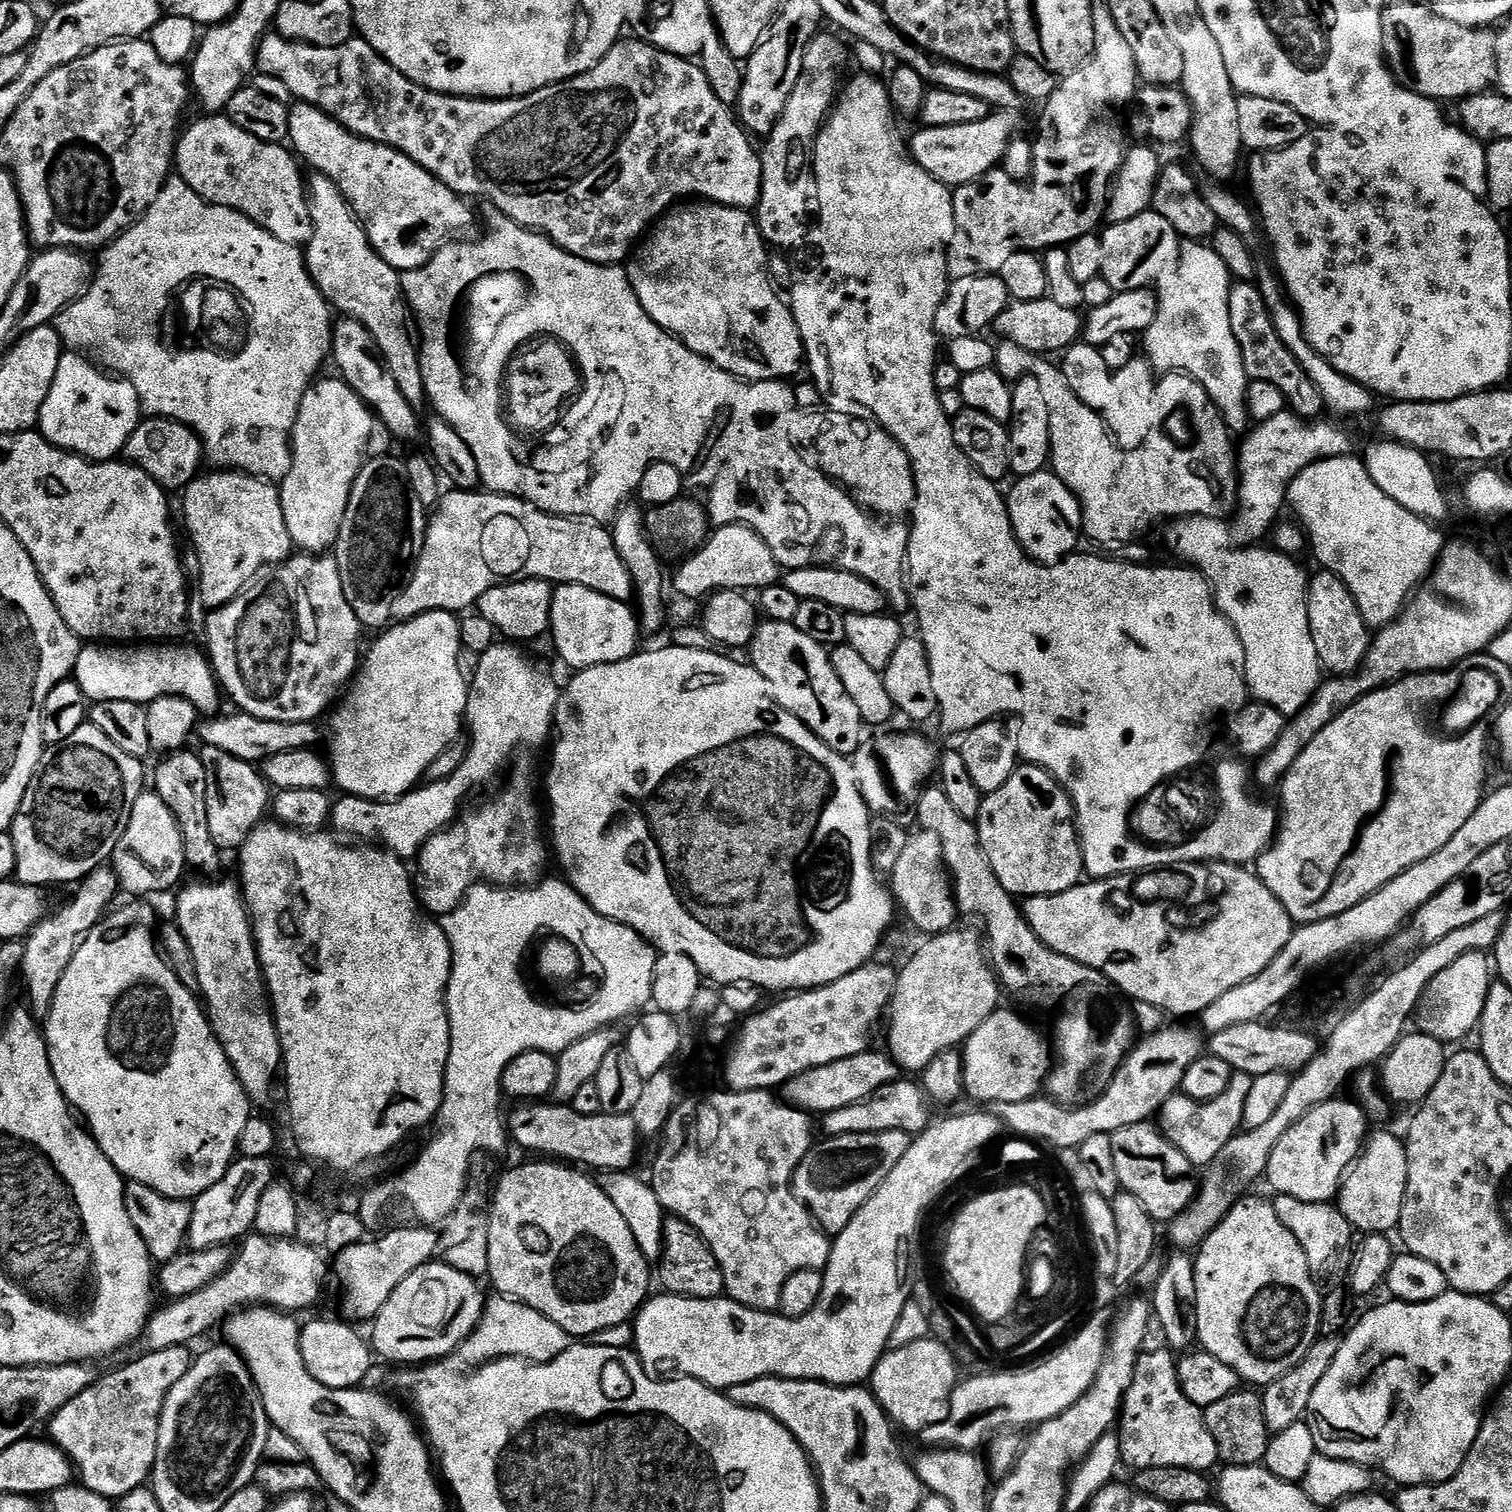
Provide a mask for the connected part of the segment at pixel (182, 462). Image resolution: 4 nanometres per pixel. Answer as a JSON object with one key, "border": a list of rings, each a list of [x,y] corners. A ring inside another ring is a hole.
{"border":[[[159,418],[141,419],[134,434],[130,434],[123,455],[127,463],[134,464],[146,474],[150,474],[150,478],[154,478],[154,482],[158,482],[158,486],[168,494],[183,493],[184,489],[201,475],[203,468],[200,467],[205,467],[206,464],[204,444],[193,428],[179,424],[176,420]]]}

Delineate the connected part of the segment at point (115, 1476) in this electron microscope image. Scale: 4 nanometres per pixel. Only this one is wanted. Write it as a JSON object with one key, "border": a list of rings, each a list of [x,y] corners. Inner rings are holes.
{"border":[[[170,1346],[157,1352],[145,1351],[144,1356],[130,1361],[125,1368],[120,1368],[109,1376],[101,1375],[89,1388],[82,1390],[78,1398],[66,1402],[66,1406],[62,1406],[62,1410],[58,1410],[52,1417],[51,1443],[67,1454],[83,1487],[116,1502],[121,1496],[149,1483],[158,1450],[160,1412],[164,1409],[164,1403],[174,1382],[178,1382],[178,1378],[182,1378],[182,1374],[190,1370],[194,1356],[188,1351],[189,1349],[184,1346]]]}

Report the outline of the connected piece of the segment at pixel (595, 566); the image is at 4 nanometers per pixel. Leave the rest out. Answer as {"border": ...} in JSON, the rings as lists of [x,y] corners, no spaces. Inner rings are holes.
{"border":[[[448,490],[441,495],[439,504],[436,505],[431,513],[428,522],[428,531],[424,533],[424,545],[422,554],[418,558],[416,573],[411,582],[406,586],[406,590],[394,602],[392,620],[403,622],[412,620],[415,616],[421,616],[427,612],[450,612],[460,614],[463,608],[479,605],[482,594],[499,584],[508,584],[512,580],[547,580],[549,584],[581,584],[590,590],[598,590],[598,594],[606,594],[615,600],[631,601],[634,596],[632,586],[632,576],[626,570],[622,558],[618,558],[618,550],[612,541],[612,533],[603,523],[600,522],[581,522],[576,518],[566,516],[554,516],[551,512],[544,512],[534,504],[520,499],[519,496],[505,496],[499,492],[489,492],[487,490]]]}

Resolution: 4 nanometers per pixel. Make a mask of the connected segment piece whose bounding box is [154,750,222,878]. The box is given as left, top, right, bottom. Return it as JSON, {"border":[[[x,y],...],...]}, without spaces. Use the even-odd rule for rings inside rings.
{"border":[[[181,750],[163,757],[164,760],[156,768],[156,784],[154,790],[170,806],[170,814],[178,822],[178,830],[182,830],[184,843],[184,862],[189,869],[201,872],[201,877],[212,878],[220,868],[222,849],[214,842],[210,834],[210,821],[206,815],[206,798],[210,795],[206,786],[206,766],[202,766],[202,758],[195,752]]]}

